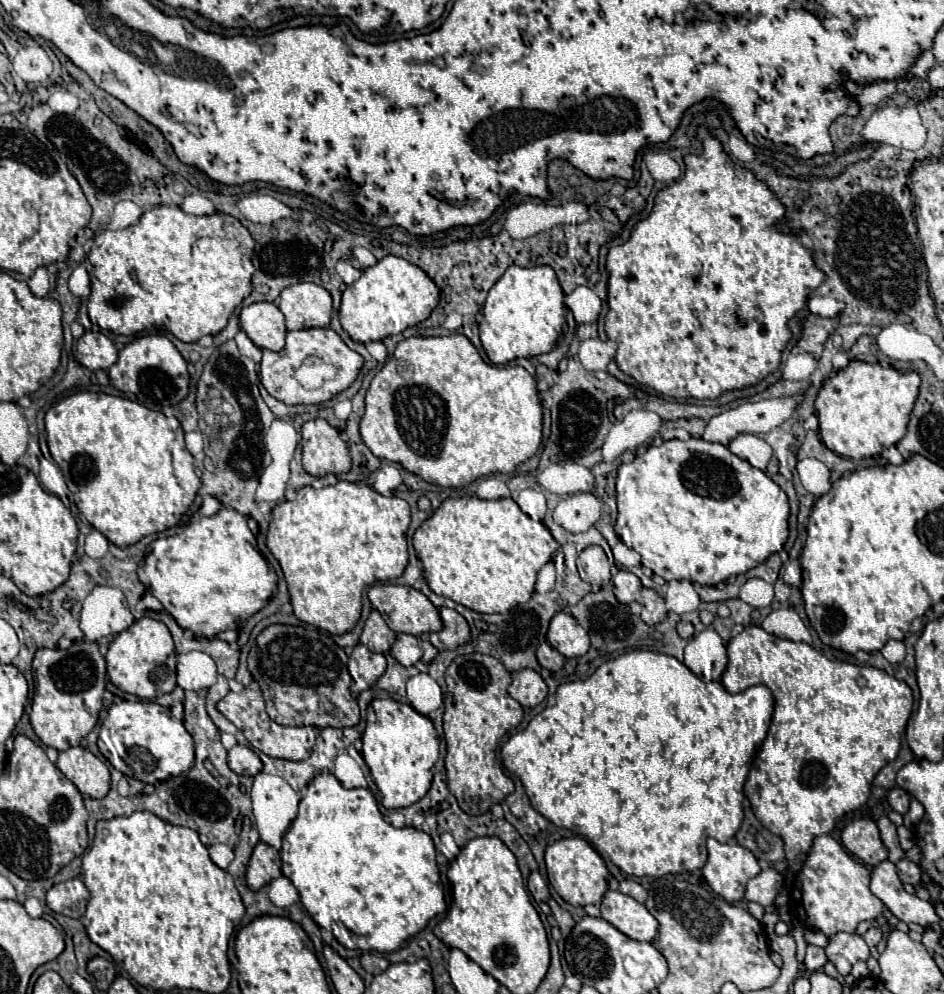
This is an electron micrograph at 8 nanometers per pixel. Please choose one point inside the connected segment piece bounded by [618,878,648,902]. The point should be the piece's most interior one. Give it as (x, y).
(628, 886)

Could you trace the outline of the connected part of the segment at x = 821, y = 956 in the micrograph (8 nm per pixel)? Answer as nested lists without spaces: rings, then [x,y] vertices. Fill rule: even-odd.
[[[808,946],[808,948],[806,948],[806,958],[804,958],[804,964],[806,964],[806,968],[808,968],[810,972],[822,970],[826,962],[828,962],[828,958],[826,958],[824,948],[818,948],[818,946]]]

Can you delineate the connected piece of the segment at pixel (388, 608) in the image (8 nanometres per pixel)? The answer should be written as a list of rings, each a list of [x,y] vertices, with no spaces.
[[[374,584],[368,590],[368,598],[394,632],[406,632],[412,636],[420,636],[424,632],[440,632],[442,630],[442,618],[438,614],[438,608],[420,590],[414,590],[412,586]]]

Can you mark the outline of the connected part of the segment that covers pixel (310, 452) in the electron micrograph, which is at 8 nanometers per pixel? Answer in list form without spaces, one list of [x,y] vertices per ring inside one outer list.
[[[322,418],[302,424],[302,466],[312,476],[346,474],[352,466],[340,432]]]

